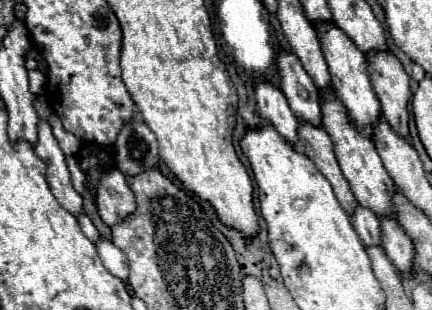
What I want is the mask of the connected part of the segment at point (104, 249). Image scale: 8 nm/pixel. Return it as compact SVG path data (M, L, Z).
M98 238L96 248L98 248L98 256L100 256L102 264L106 266L106 270L126 282L128 280L128 258L126 258L126 254L106 238Z

